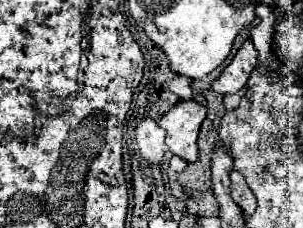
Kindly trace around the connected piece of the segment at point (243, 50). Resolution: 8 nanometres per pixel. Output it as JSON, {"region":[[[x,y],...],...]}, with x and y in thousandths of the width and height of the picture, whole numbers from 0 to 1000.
{"region":[[[815,175],[776,237],[769,272],[729,316],[729,333],[703,360],[703,395],[723,412],[776,412],[795,386],[809,386],[835,298],[848,289],[848,219]]]}

